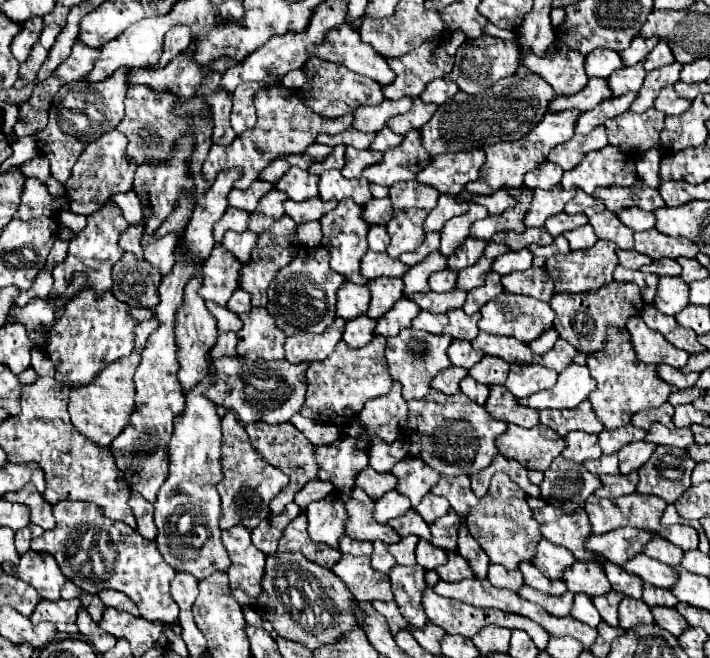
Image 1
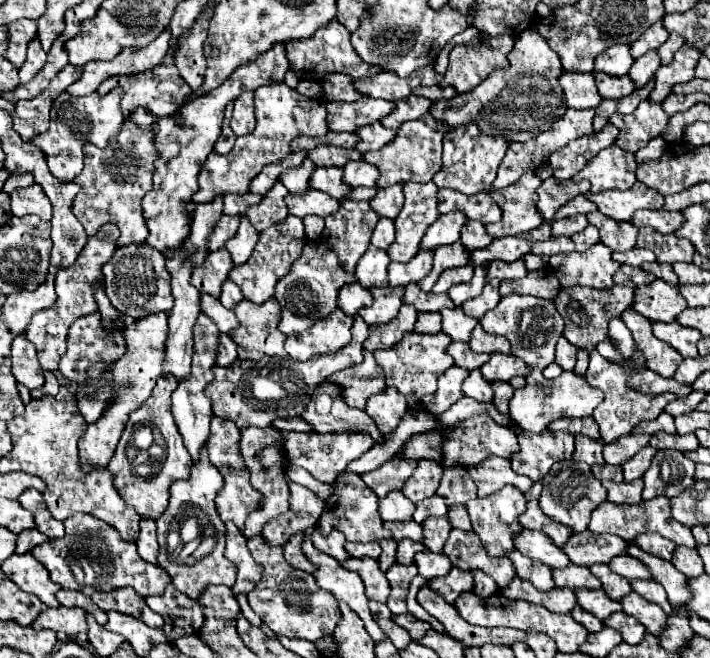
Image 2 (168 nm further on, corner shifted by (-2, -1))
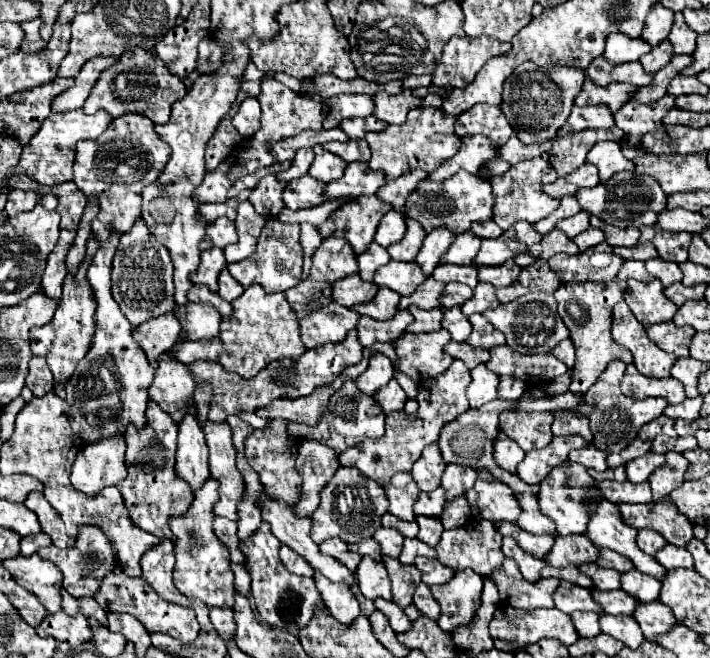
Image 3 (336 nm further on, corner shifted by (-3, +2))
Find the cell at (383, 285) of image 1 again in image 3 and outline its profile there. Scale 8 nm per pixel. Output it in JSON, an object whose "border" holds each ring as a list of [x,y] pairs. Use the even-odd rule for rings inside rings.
{"border":[[[378,288],[378,294],[372,302],[362,304],[362,316],[370,316],[374,320],[390,320],[398,310],[400,294],[390,288]]]}

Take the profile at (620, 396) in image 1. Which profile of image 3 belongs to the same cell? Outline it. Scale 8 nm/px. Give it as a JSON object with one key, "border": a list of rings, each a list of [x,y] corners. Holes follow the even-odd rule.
{"border":[[[610,362],[606,366],[606,370],[600,374],[598,382],[594,386],[590,386],[590,390],[584,396],[584,402],[592,402],[594,406],[598,406],[598,410],[590,416],[590,428],[594,432],[594,446],[598,446],[604,452],[618,452],[624,450],[634,436],[638,436],[638,430],[642,424],[658,418],[662,414],[662,410],[666,408],[666,400],[664,398],[644,398],[644,400],[634,400],[628,398],[620,392],[620,378],[624,376],[624,362]]]}

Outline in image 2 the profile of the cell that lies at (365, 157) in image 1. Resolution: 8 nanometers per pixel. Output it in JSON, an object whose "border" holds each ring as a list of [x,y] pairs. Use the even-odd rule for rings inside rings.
{"border":[[[349,161],[345,167],[343,167],[343,181],[349,185],[349,187],[375,187],[377,183],[377,177],[379,177],[379,169],[365,163],[365,161]]]}

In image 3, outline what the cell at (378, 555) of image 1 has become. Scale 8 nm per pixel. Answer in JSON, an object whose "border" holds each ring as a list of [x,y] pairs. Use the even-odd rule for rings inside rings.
{"border":[[[380,528],[374,534],[374,540],[382,546],[382,556],[390,556],[390,558],[398,558],[400,556],[404,536],[398,530],[394,530],[394,528]]]}

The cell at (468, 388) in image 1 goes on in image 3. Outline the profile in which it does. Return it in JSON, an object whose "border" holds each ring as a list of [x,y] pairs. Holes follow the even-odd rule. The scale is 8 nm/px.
{"border":[[[484,364],[476,366],[472,370],[472,382],[468,386],[470,408],[480,408],[482,404],[496,400],[496,386],[498,386],[498,382],[500,382],[498,374],[486,370]]]}

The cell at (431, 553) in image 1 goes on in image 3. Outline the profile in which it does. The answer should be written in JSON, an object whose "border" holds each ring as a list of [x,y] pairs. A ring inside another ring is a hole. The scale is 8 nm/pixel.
{"border":[[[418,556],[414,566],[420,570],[422,582],[426,582],[428,586],[432,586],[432,584],[444,584],[444,582],[448,582],[454,576],[454,570],[450,570],[448,566],[440,564],[438,560],[424,558],[424,556]]]}

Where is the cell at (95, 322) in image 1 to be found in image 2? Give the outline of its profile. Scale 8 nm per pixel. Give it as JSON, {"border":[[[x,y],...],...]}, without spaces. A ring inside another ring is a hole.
{"border":[[[93,313],[93,315],[85,315],[85,317],[79,317],[71,329],[69,329],[69,341],[67,341],[67,353],[65,357],[61,357],[59,361],[59,371],[71,379],[71,381],[77,381],[81,383],[85,379],[85,369],[97,361],[103,361],[103,363],[115,363],[117,359],[121,359],[125,355],[125,339],[123,339],[123,333],[121,331],[115,331],[115,333],[107,333],[103,327],[101,327],[101,315],[99,313]]]}

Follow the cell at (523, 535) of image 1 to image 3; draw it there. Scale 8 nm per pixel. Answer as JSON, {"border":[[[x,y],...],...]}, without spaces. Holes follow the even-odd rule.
{"border":[[[478,480],[474,484],[474,490],[468,490],[466,494],[472,512],[480,514],[488,522],[516,522],[522,508],[518,504],[516,494],[502,482],[482,482]]]}

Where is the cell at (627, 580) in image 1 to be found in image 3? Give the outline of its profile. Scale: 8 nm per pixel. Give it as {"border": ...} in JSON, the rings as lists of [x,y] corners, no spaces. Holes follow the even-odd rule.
{"border":[[[582,564],[580,570],[594,580],[596,590],[616,590],[620,586],[620,572],[600,568],[598,564]]]}

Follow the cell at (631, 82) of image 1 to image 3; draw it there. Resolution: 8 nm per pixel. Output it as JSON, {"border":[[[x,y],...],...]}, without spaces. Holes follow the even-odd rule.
{"border":[[[660,42],[660,44],[644,54],[640,58],[640,64],[644,66],[644,72],[648,74],[656,74],[662,66],[666,66],[666,62],[670,62],[672,58],[672,50],[670,50],[670,42]]]}

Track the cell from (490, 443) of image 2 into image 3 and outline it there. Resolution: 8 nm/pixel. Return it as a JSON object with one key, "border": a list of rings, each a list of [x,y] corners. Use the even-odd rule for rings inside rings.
{"border":[[[498,432],[496,440],[494,440],[494,460],[498,462],[500,468],[514,472],[516,466],[524,460],[524,450],[512,438],[508,438],[504,432]]]}

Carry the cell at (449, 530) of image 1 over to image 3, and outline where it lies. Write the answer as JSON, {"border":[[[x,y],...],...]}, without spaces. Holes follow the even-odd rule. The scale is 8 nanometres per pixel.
{"border":[[[416,516],[416,522],[420,526],[420,532],[418,532],[418,540],[426,542],[428,546],[436,548],[438,542],[440,542],[440,534],[444,532],[444,526],[438,518],[430,518],[430,516]]]}

